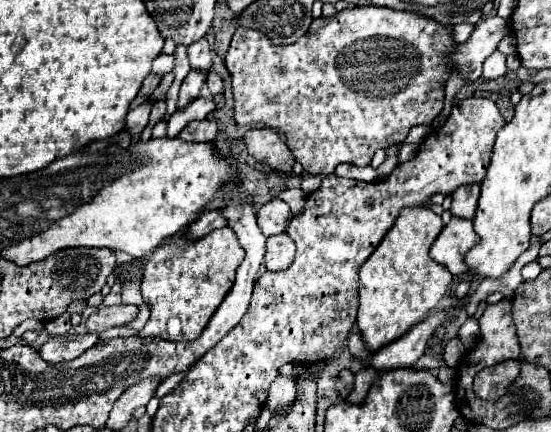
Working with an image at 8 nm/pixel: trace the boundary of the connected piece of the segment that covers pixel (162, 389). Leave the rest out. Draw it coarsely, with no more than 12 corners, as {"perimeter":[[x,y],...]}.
{"perimeter":[[185,372],[169,376],[157,386],[155,398],[163,398],[177,386]]}

